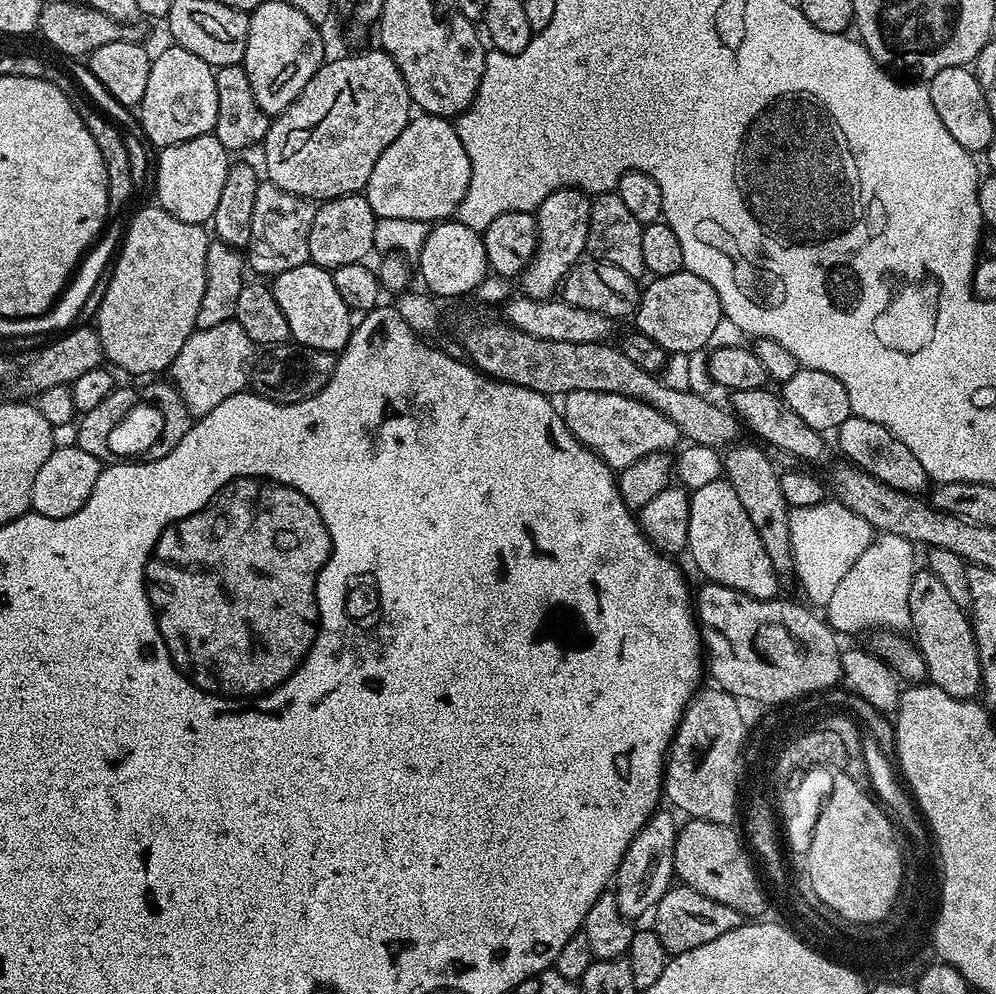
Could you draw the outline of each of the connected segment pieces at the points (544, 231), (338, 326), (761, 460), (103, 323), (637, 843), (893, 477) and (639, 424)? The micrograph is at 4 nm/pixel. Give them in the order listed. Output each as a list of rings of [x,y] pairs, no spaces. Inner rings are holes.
[[[560,188],[542,201],[534,215],[538,233],[536,252],[522,273],[522,292],[534,300],[547,300],[557,295],[564,275],[581,259],[585,251],[588,223],[592,217],[592,200],[579,188]]]
[[[311,262],[294,266],[294,270],[275,277],[270,287],[278,306],[282,306],[282,314],[286,314],[286,322],[290,322],[292,340],[297,345],[337,354],[344,351],[354,327],[354,316],[346,302],[342,302],[329,269]]]
[[[733,443],[723,453],[723,475],[728,483],[734,486],[734,494],[738,494],[738,502],[742,502],[742,510],[750,514],[750,522],[754,522],[754,530],[758,538],[762,538],[762,546],[766,546],[766,555],[770,558],[777,577],[791,577],[794,569],[788,517],[790,506],[782,494],[781,473],[772,465],[771,458],[759,448],[761,447],[759,443],[756,443],[757,445],[740,443]]]
[[[156,204],[140,209],[133,216],[94,321],[105,361],[113,369],[121,368],[132,376],[148,376],[163,368],[164,371],[171,369],[174,358],[178,358],[178,350],[182,350],[186,338],[197,329],[195,319],[205,293],[206,254],[210,243],[210,234],[208,236],[206,231],[203,225],[182,222]]]
[[[657,810],[645,822],[644,829],[633,838],[626,854],[620,863],[620,869],[614,877],[614,891],[618,910],[629,920],[639,921],[639,916],[644,916],[655,909],[656,904],[674,884],[674,845],[678,835],[677,817],[671,811]]]
[[[858,414],[850,415],[846,422],[842,422],[838,429],[840,435],[840,448],[845,452],[847,459],[857,468],[868,472],[874,478],[878,478],[886,486],[890,486],[899,492],[913,494],[923,493],[923,488],[929,487],[930,481],[922,462],[910,454],[910,446],[906,446],[890,430],[886,430],[878,422],[870,422]]]
[[[575,388],[563,400],[562,415],[568,429],[613,470],[630,466],[630,462],[651,452],[672,450],[676,440],[681,439],[680,432],[674,422],[670,422],[670,418],[663,416],[658,409],[629,396]]]

